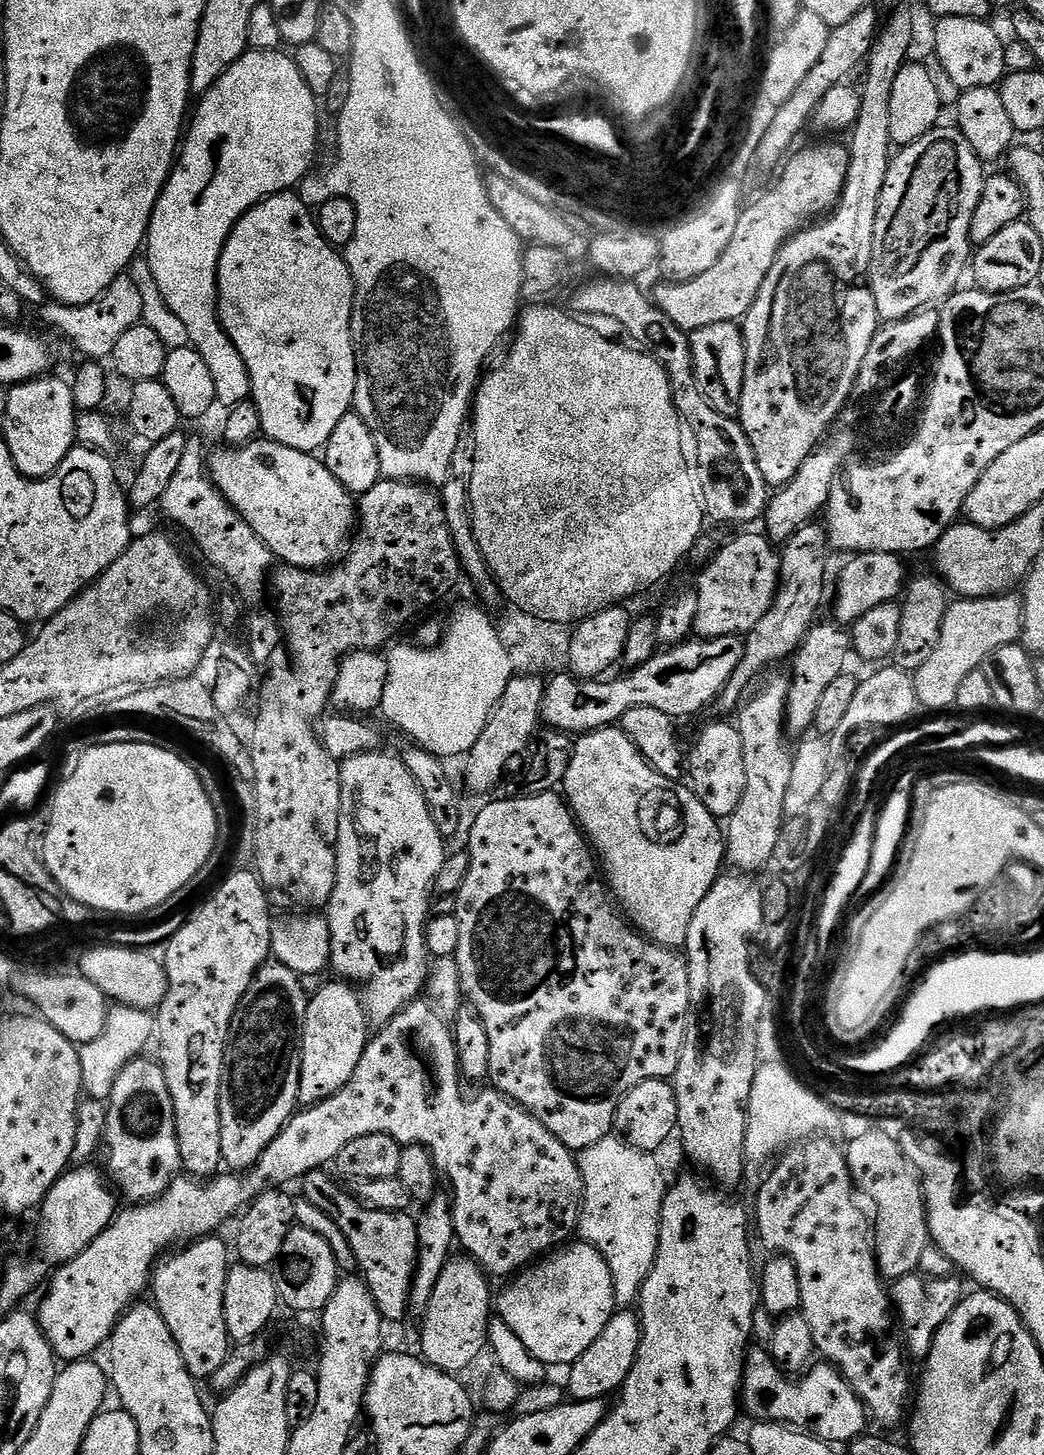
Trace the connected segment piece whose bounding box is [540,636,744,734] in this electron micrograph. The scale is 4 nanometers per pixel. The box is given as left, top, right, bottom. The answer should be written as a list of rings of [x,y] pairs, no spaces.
[[[723,636],[713,640],[689,638],[683,644],[665,647],[657,652],[650,662],[639,664],[631,669],[628,676],[620,676],[617,680],[604,678],[599,680],[578,680],[571,674],[553,675],[544,685],[544,701],[540,707],[543,723],[549,729],[565,734],[583,734],[597,732],[600,728],[615,725],[634,706],[654,706],[654,710],[662,710],[662,714],[670,714],[673,718],[692,716],[700,712],[708,703],[715,701],[728,685],[729,678],[738,670],[738,662],[742,662],[744,640],[738,636]]]

